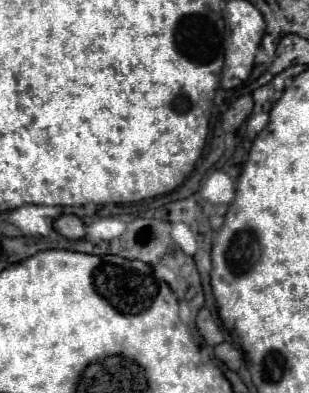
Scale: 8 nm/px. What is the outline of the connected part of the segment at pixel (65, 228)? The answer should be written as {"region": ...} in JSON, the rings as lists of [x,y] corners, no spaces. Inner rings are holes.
{"region":[[[62,215],[54,221],[56,233],[60,233],[66,239],[82,239],[86,235],[84,223],[76,215]]]}

